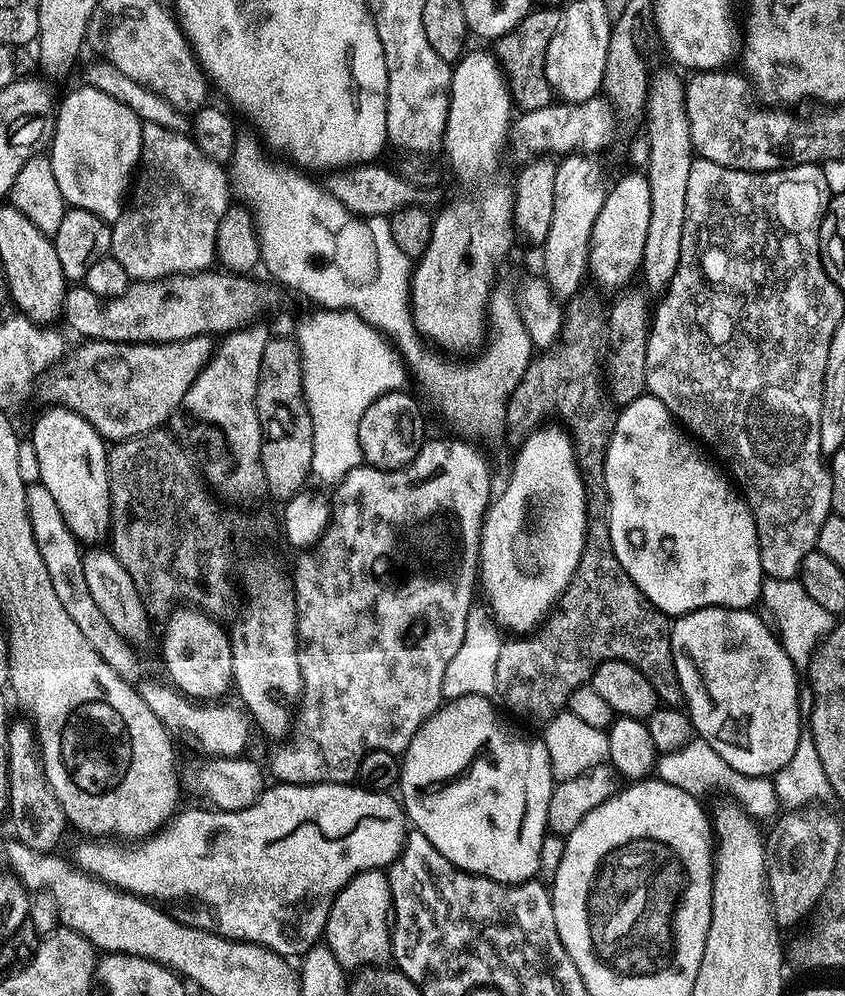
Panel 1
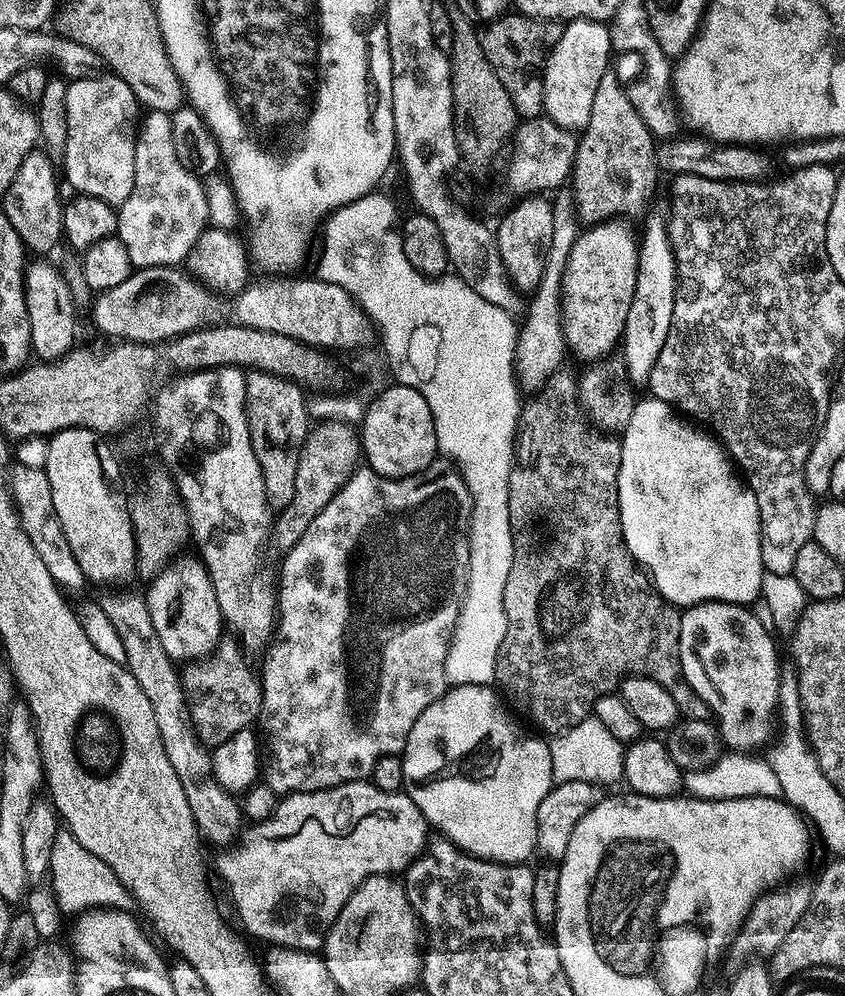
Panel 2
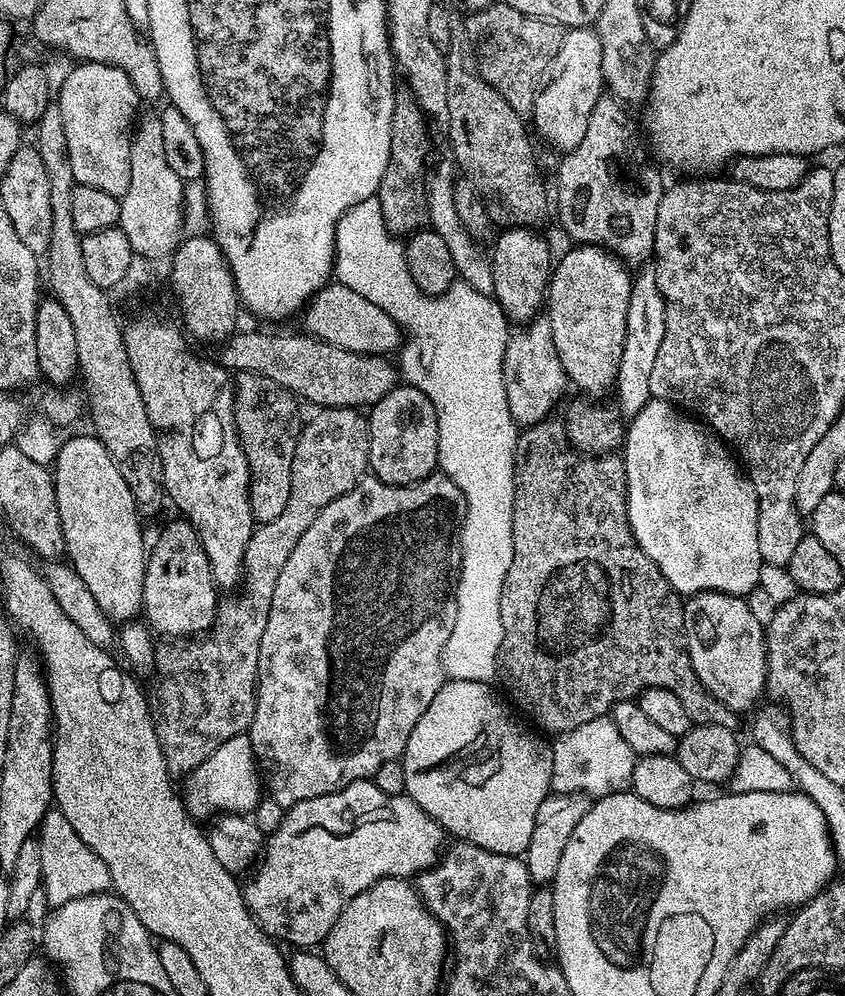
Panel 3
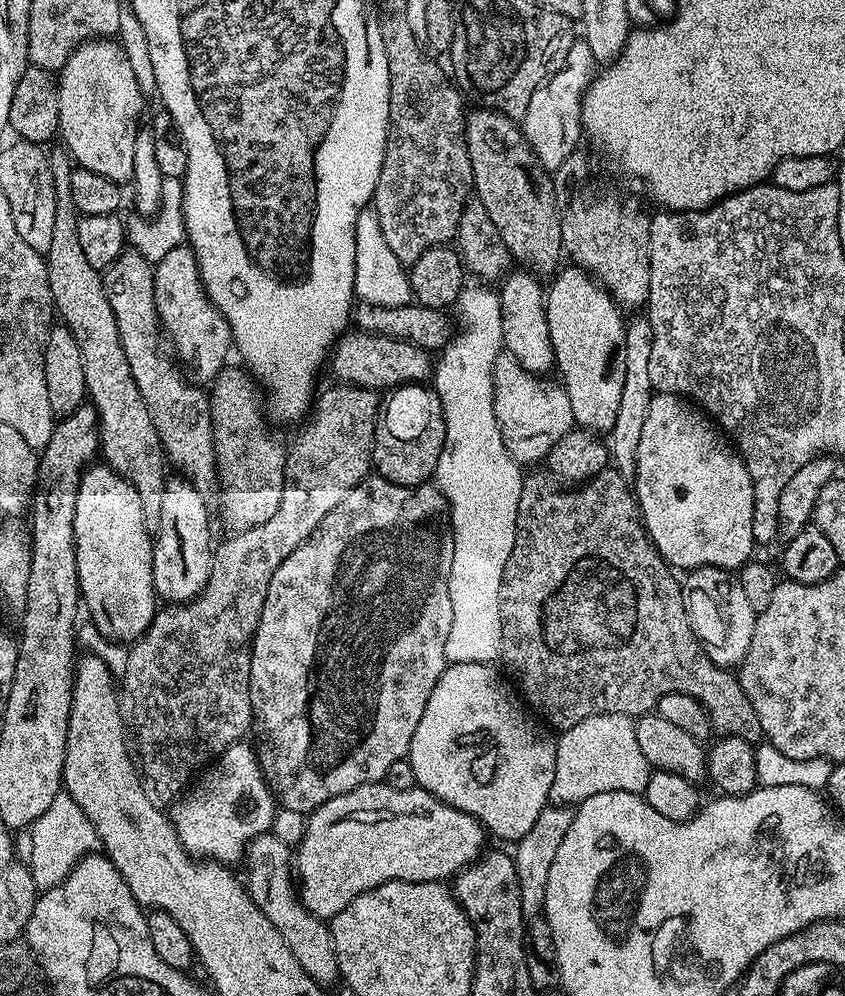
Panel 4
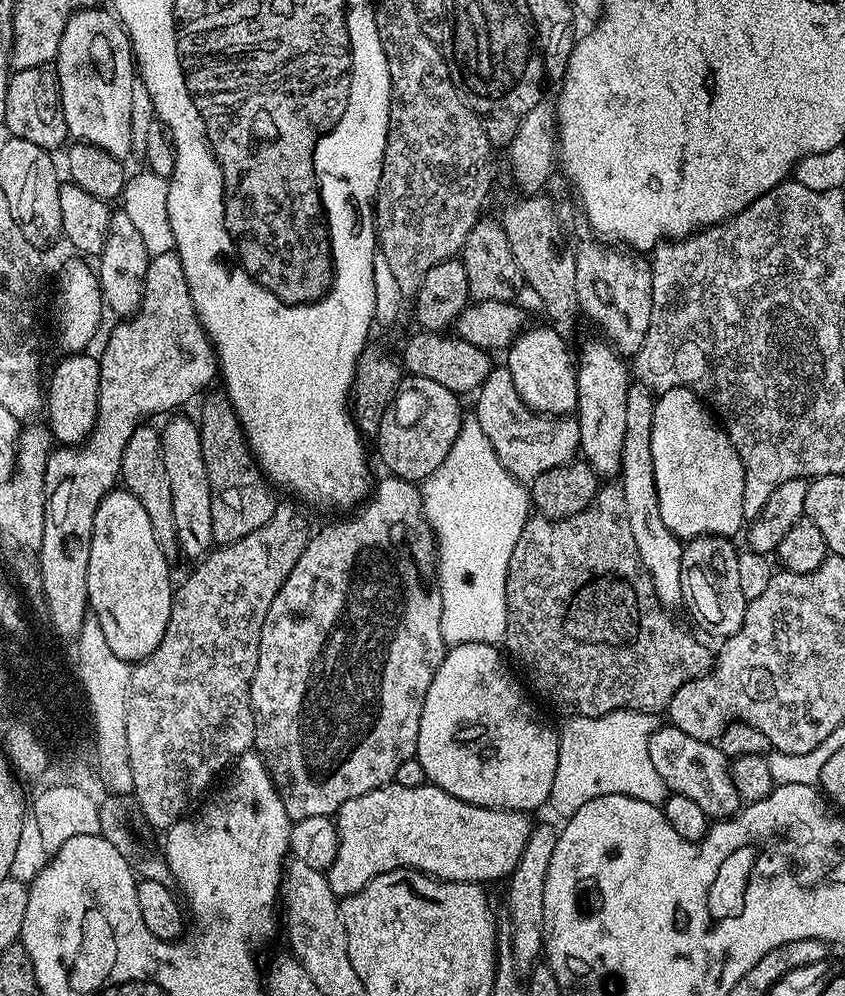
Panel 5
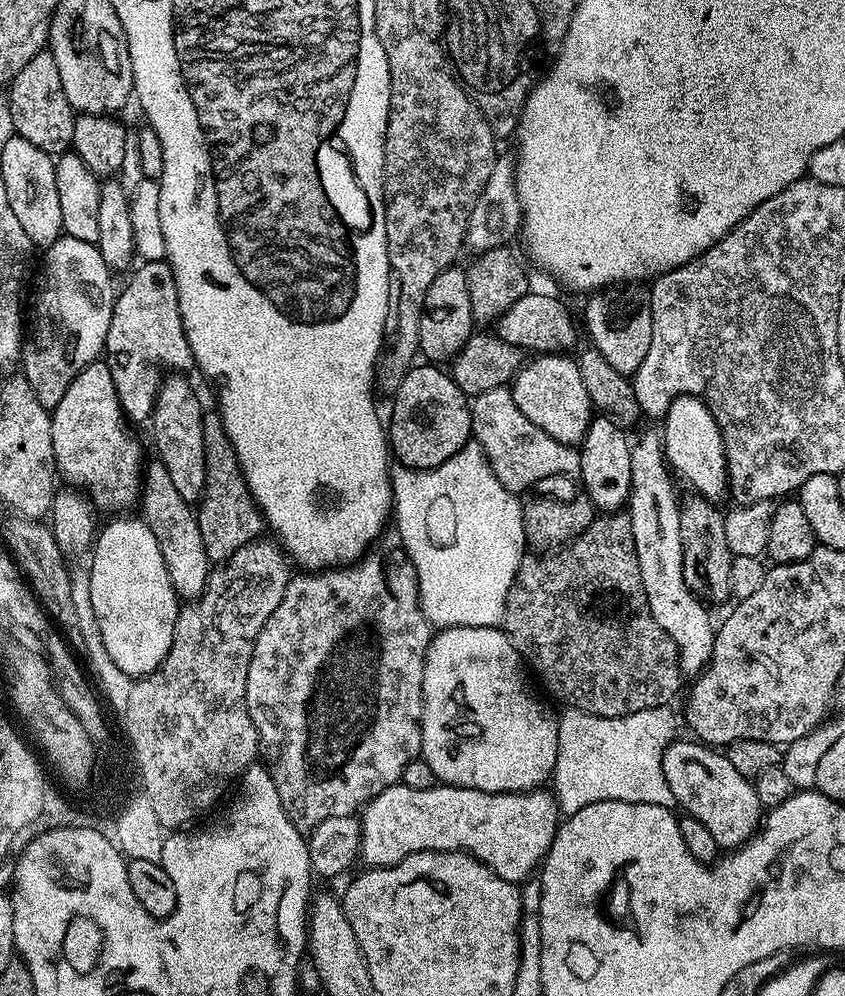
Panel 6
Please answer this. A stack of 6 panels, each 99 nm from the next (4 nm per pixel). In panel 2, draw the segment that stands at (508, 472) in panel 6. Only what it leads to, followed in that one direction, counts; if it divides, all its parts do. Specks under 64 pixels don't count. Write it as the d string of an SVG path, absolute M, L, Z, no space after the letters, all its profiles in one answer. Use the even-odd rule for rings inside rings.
M557 191L551 197L551 201L554 210L554 235L550 238L550 254L546 254L546 266L542 270L542 278L527 301L527 312L519 325L517 338L516 376L519 387L524 390L539 388L561 367L560 362L563 360L564 354L566 355L564 315L562 314L562 280L564 267L570 258L570 250L582 231L582 224L578 219L576 202L571 191Z

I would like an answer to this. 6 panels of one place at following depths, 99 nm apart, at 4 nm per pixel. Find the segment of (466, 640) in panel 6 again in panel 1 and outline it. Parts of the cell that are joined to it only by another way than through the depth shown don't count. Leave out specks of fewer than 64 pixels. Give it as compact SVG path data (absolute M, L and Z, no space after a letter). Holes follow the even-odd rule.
M463 696L457 700L441 703L437 712L416 731L410 746L402 754L398 796L411 827L417 832L426 834L430 846L434 846L434 850L438 850L438 854L445 856L457 870L473 872L475 876L485 876L499 884L521 884L523 880L533 879L540 871L538 854L542 850L542 842L548 832L548 803L554 787L550 770L550 754L546 754L543 739L536 737L535 740L532 736L523 736L518 729L511 728L496 713L492 702L487 696Z

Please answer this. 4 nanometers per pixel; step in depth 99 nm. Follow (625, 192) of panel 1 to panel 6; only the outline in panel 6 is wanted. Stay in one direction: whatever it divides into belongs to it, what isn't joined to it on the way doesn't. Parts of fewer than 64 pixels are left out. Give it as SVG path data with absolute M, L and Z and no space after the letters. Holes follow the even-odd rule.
M597 415L588 428L584 440L578 446L580 454L579 479L584 480L583 491L593 506L601 513L619 512L628 503L630 494L630 436L621 425L616 424L608 415Z

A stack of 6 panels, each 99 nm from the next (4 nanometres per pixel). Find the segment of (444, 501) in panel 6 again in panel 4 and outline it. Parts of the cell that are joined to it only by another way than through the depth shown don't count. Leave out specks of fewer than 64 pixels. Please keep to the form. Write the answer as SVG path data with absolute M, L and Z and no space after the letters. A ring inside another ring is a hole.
M472 286L465 287L464 291L461 292L460 298L458 301L459 307L464 307L464 328L468 332L457 331L453 335L452 339L449 340L448 345L446 345L442 351L439 353L438 359L434 364L434 391L436 397L442 402L442 410L444 411L444 421L446 422L446 438L444 439L444 445L442 446L442 454L438 458L438 466L436 467L436 475L434 477L434 483L437 488L439 488L440 493L445 496L448 500L448 511L452 513L452 537L456 539L454 542L454 562L452 563L452 577L450 578L450 606L454 606L454 622L450 622L450 638L446 638L446 658L448 659L448 664L461 664L462 662L478 662L479 664L492 664L493 661L499 657L500 647L502 646L502 618L500 617L500 587L502 586L502 574L506 570L506 562L510 558L510 550L514 546L514 534L516 533L516 515L518 514L518 498L522 494L522 486L524 485L524 476L522 475L521 465L517 464L513 456L508 453L506 450L506 442L502 438L500 433L500 427L498 426L498 418L494 416L494 382L492 381L492 371L494 370L494 358L498 358L498 354L504 348L504 331L502 330L502 310L500 309L500 297L495 291L492 292L491 287L480 286L484 288L472 288Z

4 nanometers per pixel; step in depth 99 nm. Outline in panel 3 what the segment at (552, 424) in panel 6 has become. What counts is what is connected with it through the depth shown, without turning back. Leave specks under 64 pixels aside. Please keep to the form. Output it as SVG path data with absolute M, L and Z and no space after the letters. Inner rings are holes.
M505 227L497 238L496 245L490 248L494 286L492 296L500 304L509 321L523 326L535 320L545 307L548 282L552 278L554 255L548 244L531 227ZM540 308L540 309L539 309Z

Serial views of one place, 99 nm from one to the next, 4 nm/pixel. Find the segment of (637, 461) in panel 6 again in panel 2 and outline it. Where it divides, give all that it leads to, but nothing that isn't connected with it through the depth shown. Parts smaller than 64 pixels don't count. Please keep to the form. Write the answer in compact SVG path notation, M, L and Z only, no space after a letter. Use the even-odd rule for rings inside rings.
M660 208L650 212L643 217L644 233L641 231L638 236L638 282L634 286L634 302L630 302L630 314L626 314L622 337L622 355L626 370L636 386L647 385L650 370L654 370L654 362L658 362L658 354L662 354L666 334L670 334L670 322L674 318L676 301L676 259L668 233L669 213Z

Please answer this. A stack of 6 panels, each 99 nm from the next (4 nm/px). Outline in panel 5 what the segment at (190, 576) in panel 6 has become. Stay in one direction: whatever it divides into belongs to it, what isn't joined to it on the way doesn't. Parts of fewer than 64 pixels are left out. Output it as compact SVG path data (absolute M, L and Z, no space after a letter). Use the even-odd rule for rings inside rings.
M141 426L130 434L126 448L122 450L122 466L120 480L123 487L142 502L146 514L150 517L150 526L154 530L154 538L158 538L164 555L172 558L177 555L176 531L174 530L174 501L170 498L170 477L166 475L166 462L162 462L162 446L160 432L157 429Z

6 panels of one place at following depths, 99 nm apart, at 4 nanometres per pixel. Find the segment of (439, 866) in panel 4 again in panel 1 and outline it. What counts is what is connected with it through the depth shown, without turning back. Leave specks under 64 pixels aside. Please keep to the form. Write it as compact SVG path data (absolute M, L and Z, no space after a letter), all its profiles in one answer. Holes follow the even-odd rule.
M276 782L265 787L259 800L246 810L221 812L205 808L188 808L185 812L183 809L163 830L136 847L103 848L100 845L103 843L93 843L96 845L86 863L87 871L113 888L152 902L163 902L182 924L204 928L228 940L261 944L285 958L300 958L310 951L323 937L330 906L346 882L359 872L387 869L400 855L406 839L401 801L395 795L371 792L355 783Z

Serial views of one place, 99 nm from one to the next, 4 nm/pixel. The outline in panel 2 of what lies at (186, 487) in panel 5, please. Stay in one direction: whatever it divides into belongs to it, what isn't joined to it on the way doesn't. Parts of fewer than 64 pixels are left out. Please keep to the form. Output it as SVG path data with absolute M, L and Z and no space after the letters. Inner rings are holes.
M196 558L184 559L164 568L147 585L146 599L150 622L154 622L154 631L158 633L158 642L162 642L162 650L166 650L173 662L200 662L217 651L222 640L220 631L223 633L226 625L203 563Z

